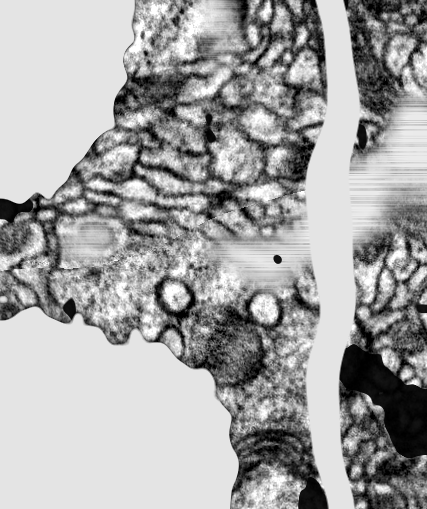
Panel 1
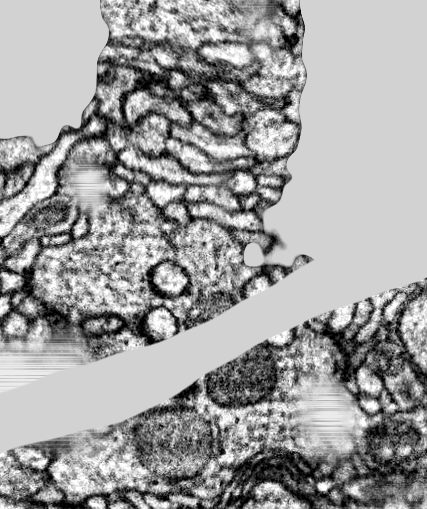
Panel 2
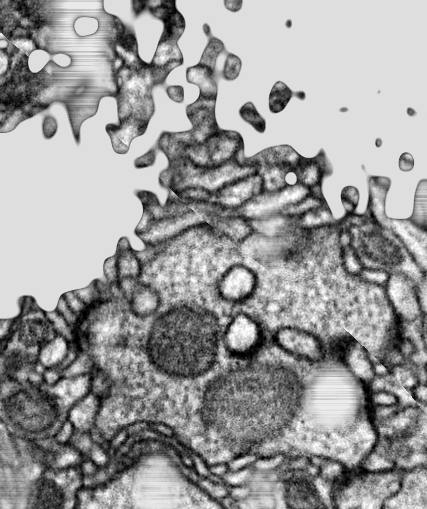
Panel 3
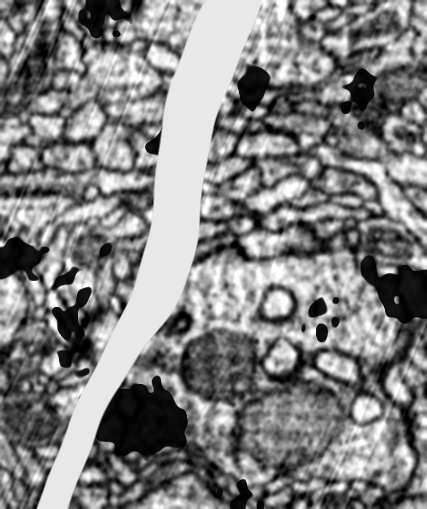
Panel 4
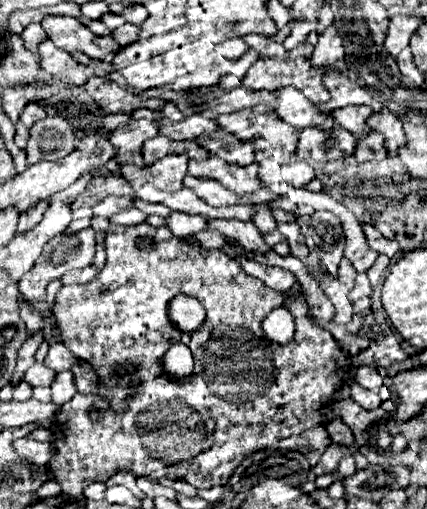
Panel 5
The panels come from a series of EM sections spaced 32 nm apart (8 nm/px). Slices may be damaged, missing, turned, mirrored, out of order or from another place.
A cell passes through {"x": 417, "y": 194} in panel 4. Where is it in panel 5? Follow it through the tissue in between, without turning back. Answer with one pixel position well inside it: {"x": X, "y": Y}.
{"x": 28, "y": 221}

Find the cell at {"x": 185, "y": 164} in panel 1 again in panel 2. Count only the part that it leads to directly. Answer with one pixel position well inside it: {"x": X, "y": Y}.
{"x": 221, "y": 148}

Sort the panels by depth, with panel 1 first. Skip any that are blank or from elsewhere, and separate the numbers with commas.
1, 5, 2, 3, 4

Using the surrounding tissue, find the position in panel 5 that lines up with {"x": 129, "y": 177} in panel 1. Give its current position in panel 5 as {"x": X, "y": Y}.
{"x": 179, "y": 186}

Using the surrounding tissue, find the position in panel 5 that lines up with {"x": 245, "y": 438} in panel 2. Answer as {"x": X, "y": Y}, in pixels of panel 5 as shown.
{"x": 245, "y": 435}

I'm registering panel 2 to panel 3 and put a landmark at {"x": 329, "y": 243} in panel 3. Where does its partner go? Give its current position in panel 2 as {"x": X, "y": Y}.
{"x": 101, "y": 213}

